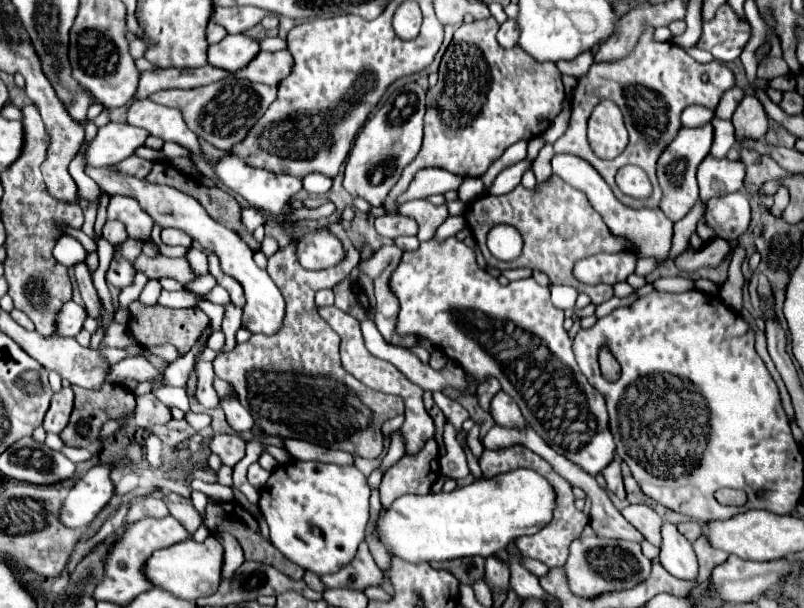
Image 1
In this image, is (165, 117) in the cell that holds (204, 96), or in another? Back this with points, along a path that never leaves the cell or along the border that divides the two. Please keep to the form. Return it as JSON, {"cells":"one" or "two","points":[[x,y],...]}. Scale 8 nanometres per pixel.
{"cells":"two","points":[[150,98],[154,102],[162,104],[162,106],[178,109],[182,113],[188,128],[199,137]]}

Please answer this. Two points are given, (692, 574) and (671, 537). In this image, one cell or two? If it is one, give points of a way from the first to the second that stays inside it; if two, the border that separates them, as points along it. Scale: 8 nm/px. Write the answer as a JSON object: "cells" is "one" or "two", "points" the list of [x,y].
{"cells":"one","points":[[684,556]]}

